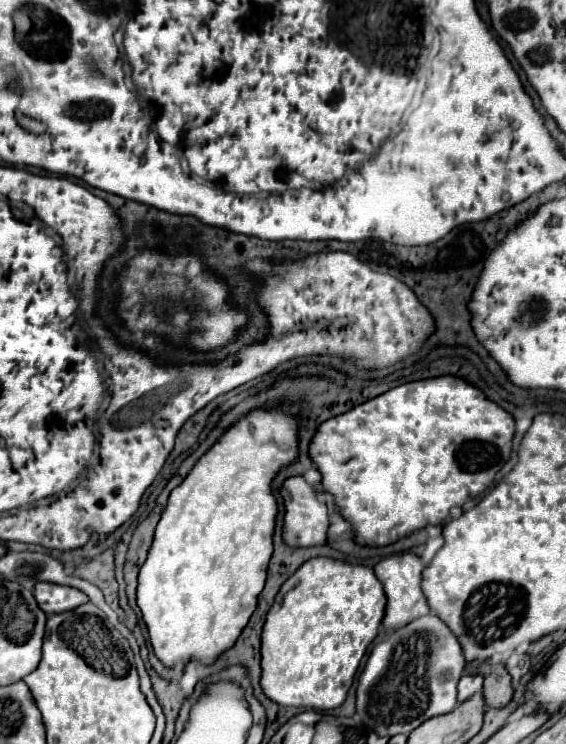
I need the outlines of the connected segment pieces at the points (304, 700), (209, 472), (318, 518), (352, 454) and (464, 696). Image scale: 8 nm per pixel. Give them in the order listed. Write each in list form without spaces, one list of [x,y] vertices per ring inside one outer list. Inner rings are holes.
[[[329,558],[307,560],[279,590],[269,614],[265,616],[261,636],[261,688],[269,700],[279,706],[333,710],[345,702],[349,680],[353,684],[355,672],[367,646],[379,632],[385,614],[385,592],[373,568],[349,566]]]
[[[283,406],[281,410],[257,410],[257,412],[251,412],[249,416],[241,418],[235,426],[231,426],[201,458],[199,462],[193,466],[193,470],[189,472],[189,476],[171,492],[169,496],[169,504],[167,508],[163,510],[161,514],[161,520],[155,528],[155,538],[153,538],[153,544],[151,544],[151,550],[147,554],[147,560],[145,564],[141,566],[141,572],[139,572],[139,586],[137,586],[137,606],[141,608],[141,614],[143,614],[143,622],[147,624],[147,630],[149,630],[149,640],[151,640],[151,646],[155,650],[155,656],[163,662],[163,666],[167,668],[173,668],[177,666],[181,660],[185,662],[201,662],[205,666],[209,664],[215,664],[217,658],[227,652],[229,648],[235,646],[239,634],[243,632],[243,628],[247,626],[255,606],[257,606],[257,594],[261,594],[263,586],[265,586],[265,578],[267,578],[267,564],[269,564],[269,558],[271,558],[271,552],[273,552],[273,542],[271,542],[271,536],[273,536],[273,528],[275,528],[275,514],[277,514],[277,502],[269,490],[269,484],[275,476],[275,472],[287,464],[291,464],[297,456],[297,418],[295,414]]]
[[[291,476],[283,482],[279,492],[285,500],[283,542],[293,548],[325,544],[329,512],[327,506],[315,498],[313,486],[301,476]]]
[[[439,376],[439,378],[427,378],[427,380],[417,380],[417,382],[407,382],[403,386],[397,386],[373,400],[367,400],[359,406],[355,406],[353,410],[335,416],[327,422],[323,422],[311,444],[309,444],[309,456],[311,462],[317,466],[319,474],[321,474],[321,486],[323,492],[333,494],[335,498],[335,506],[339,508],[339,514],[351,524],[353,530],[353,538],[359,546],[389,546],[393,542],[397,542],[399,538],[409,536],[411,532],[419,530],[421,526],[437,526],[441,524],[447,516],[449,510],[453,506],[463,506],[469,498],[475,498],[479,492],[483,492],[495,478],[495,474],[501,470],[501,466],[509,460],[511,454],[511,442],[513,442],[513,432],[515,432],[515,422],[513,416],[509,412],[505,412],[501,406],[497,406],[495,402],[487,400],[483,396],[483,392],[475,386],[471,386],[469,382],[465,382],[463,378],[455,378],[455,376]]]
[[[475,674],[475,676],[463,676],[463,678],[459,680],[459,694],[457,694],[457,702],[461,704],[461,702],[469,700],[475,692],[479,692],[479,690],[481,690],[481,686],[483,686],[483,678],[481,678],[479,674]]]

